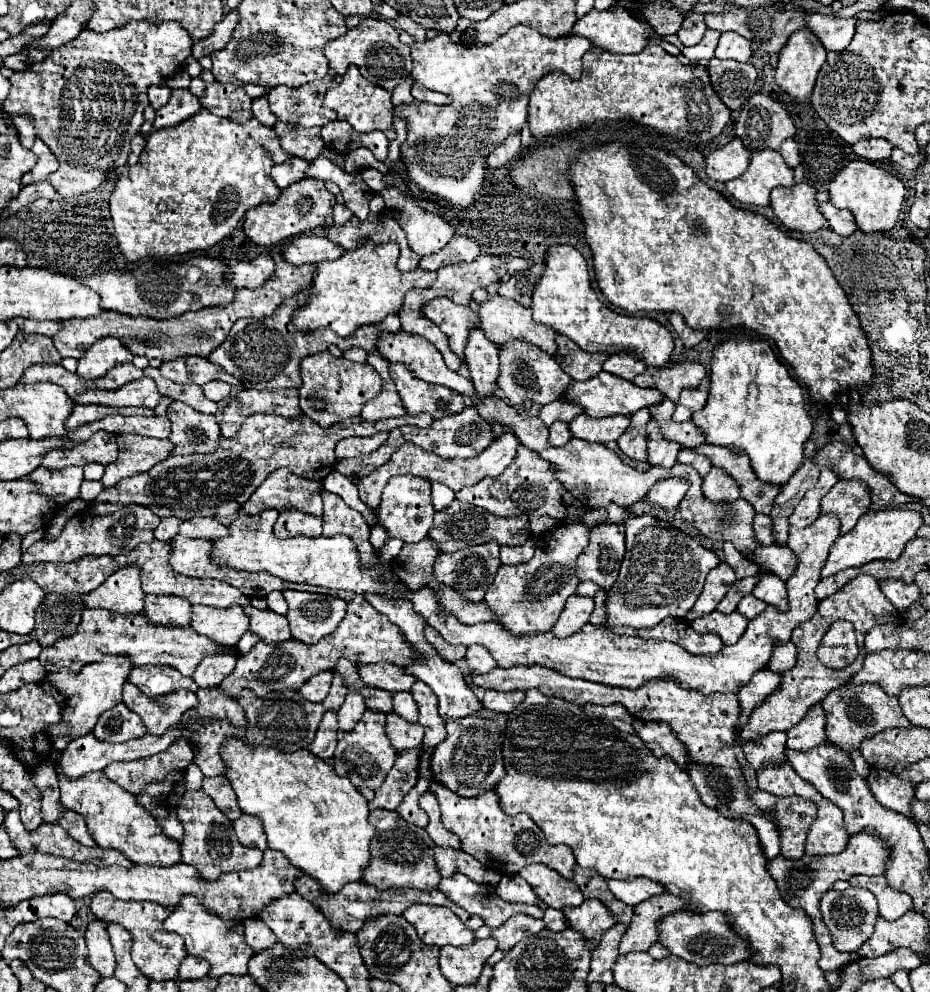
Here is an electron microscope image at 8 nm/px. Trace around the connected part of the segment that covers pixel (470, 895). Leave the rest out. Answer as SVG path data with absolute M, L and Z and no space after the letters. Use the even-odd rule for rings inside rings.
M455 872L449 878L441 878L437 886L449 900L459 904L471 914L477 914L485 920L485 926L499 928L515 914L529 914L533 918L543 918L543 910L539 906L529 904L509 904L499 898L493 886L481 886L469 880L467 876Z

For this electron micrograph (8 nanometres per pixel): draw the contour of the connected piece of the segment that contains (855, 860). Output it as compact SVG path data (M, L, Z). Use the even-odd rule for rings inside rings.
M863 830L863 832L855 834L855 836L851 836L849 846L841 854L835 854L835 856L829 856L829 858L809 858L805 854L801 860L789 860L789 858L779 854L777 858L767 862L767 870L769 870L771 878L777 884L779 892L781 892L781 898L785 898L785 902L789 906L801 908L811 916L815 940L817 940L817 944L821 948L821 958L819 958L819 968L821 970L825 970L825 972L835 970L841 964L845 964L847 958L849 958L849 954L841 954L841 952L837 952L833 948L829 928L825 926L825 922L821 918L821 912L819 912L821 896L827 890L833 888L835 880L849 880L855 874L865 874L865 876L883 874L885 868L887 868L887 860L889 860L889 844L875 830Z

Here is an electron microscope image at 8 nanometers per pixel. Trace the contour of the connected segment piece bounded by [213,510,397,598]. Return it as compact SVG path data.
M265 510L257 516L239 516L229 526L231 536L219 538L213 542L213 560L219 566L231 566L235 570L247 572L269 572L285 582L297 584L313 584L329 590L349 590L359 594L381 594L393 598L397 594L397 586L391 582L381 582L381 576L389 570L387 564L369 566L361 564L359 552L349 536L333 536L333 538L307 538L293 536L279 540L271 534L271 510Z

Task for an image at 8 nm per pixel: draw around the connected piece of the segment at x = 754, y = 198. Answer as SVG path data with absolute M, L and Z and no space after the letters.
M765 148L755 152L749 168L725 186L743 204L769 206L769 194L773 188L793 184L793 168L785 164L779 150Z

